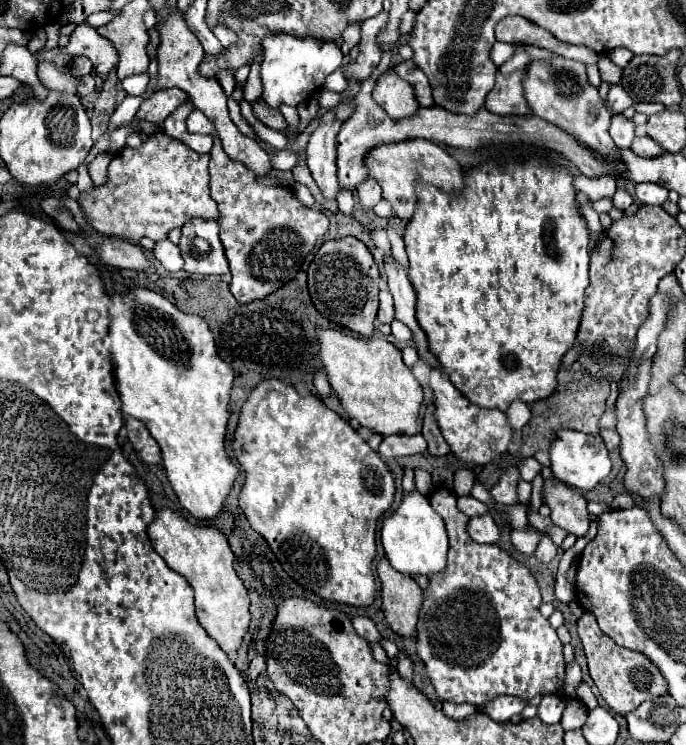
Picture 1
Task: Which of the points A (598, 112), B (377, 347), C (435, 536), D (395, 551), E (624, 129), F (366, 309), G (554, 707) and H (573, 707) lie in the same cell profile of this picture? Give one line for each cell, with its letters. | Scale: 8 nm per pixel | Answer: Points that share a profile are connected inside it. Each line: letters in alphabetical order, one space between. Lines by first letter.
A
B
C D
E
F
G
H

